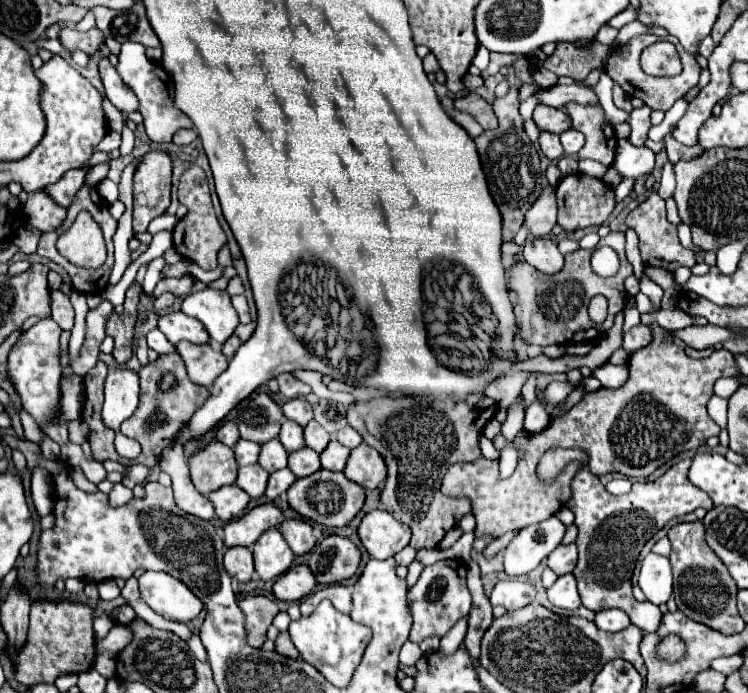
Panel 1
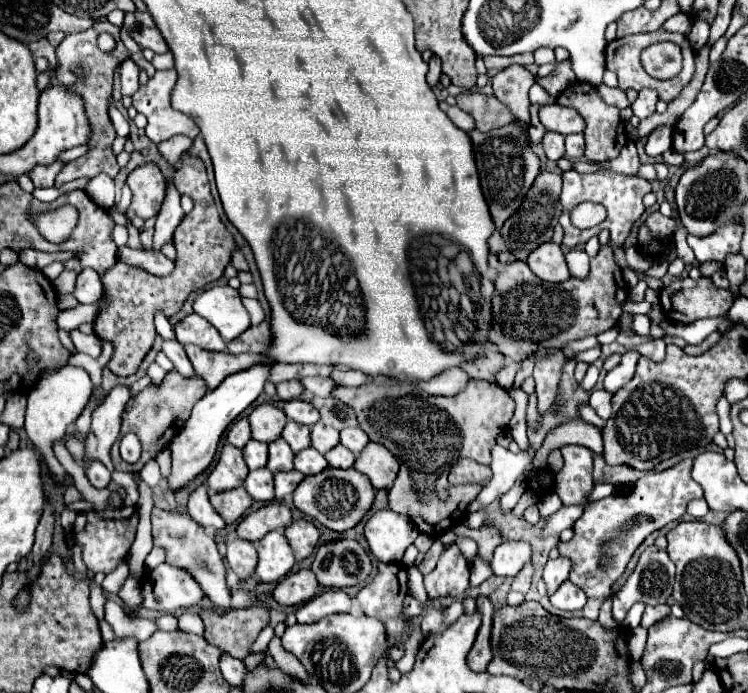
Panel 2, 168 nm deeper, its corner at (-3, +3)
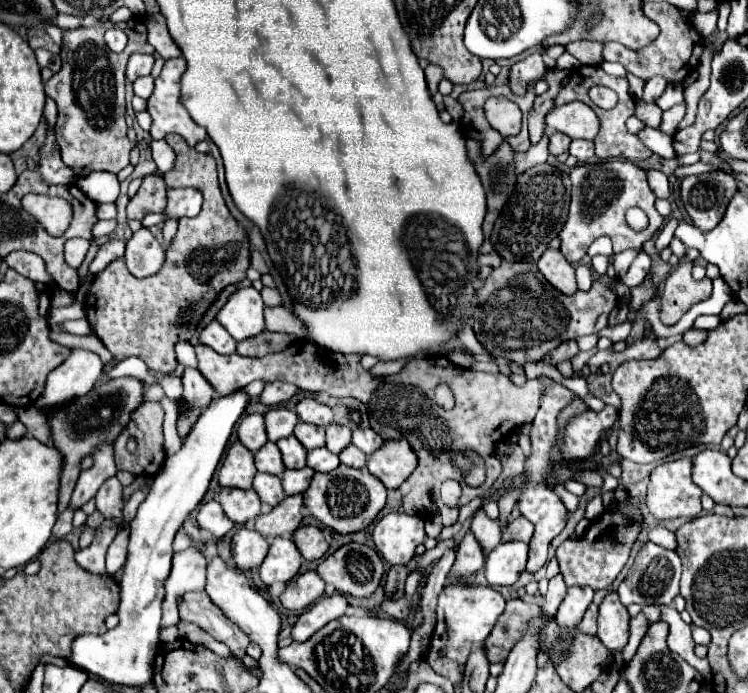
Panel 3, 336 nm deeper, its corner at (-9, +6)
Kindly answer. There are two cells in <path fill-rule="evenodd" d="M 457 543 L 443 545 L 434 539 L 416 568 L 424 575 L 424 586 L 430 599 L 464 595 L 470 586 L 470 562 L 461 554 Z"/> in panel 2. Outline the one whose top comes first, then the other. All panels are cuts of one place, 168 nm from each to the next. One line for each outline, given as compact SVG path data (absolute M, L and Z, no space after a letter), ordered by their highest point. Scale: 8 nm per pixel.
M434 539L433 545L429 548L429 551L425 553L423 558L416 561L416 568L418 568L421 574L426 575L432 572L436 567L437 561L441 557L441 553L445 550L445 545L443 545L440 539Z
M457 545L446 546L434 570L424 575L424 586L430 599L463 596L469 588L470 562Z

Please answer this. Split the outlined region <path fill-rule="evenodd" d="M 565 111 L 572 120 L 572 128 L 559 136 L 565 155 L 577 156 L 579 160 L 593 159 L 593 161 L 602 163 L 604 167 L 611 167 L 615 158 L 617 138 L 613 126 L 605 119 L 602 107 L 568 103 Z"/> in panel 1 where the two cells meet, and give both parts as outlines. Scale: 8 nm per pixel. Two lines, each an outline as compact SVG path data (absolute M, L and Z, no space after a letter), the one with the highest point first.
M578 103L566 104L565 111L572 120L572 128L585 136L585 143L577 159L593 159L604 167L611 167L617 144L613 126L605 119L602 107Z
M570 128L559 136L565 155L577 156L585 143L585 136L580 131Z

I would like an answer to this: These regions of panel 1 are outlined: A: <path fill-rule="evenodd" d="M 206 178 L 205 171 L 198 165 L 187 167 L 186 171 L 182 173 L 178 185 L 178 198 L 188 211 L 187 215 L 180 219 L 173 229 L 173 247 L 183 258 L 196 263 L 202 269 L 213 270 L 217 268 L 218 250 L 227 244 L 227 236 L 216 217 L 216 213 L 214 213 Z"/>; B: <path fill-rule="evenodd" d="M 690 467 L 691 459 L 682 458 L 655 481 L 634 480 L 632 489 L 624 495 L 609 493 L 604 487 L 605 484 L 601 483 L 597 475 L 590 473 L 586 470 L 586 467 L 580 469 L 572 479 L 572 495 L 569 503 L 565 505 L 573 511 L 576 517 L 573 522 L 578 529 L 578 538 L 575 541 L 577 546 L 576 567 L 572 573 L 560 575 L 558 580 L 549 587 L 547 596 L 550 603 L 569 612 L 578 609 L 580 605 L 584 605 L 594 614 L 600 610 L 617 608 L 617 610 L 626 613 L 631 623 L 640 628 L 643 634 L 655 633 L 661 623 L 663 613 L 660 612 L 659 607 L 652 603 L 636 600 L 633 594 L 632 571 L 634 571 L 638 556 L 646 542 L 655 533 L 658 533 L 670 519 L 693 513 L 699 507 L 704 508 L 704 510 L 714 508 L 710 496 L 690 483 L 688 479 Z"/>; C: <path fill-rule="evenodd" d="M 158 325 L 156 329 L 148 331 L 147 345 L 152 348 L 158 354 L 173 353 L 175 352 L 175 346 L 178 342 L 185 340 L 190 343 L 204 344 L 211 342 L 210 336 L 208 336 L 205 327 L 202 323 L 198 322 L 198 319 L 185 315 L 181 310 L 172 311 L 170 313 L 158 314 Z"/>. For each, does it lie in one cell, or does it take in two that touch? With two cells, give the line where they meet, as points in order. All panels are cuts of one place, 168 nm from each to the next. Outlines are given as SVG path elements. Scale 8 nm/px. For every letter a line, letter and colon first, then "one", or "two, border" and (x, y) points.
A: one
B: two, border (572, 572), (577, 588), (581, 604)
C: two, border (157, 326), (165, 336), (174, 346)

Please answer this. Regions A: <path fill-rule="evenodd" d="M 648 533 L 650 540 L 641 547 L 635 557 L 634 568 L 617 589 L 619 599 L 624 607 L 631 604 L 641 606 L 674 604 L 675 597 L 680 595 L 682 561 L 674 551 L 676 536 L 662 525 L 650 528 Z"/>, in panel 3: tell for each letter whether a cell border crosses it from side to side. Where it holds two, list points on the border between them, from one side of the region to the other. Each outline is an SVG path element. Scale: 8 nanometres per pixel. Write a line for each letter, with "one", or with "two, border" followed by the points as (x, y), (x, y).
A: two, border (650, 541), (662, 546), (673, 550)

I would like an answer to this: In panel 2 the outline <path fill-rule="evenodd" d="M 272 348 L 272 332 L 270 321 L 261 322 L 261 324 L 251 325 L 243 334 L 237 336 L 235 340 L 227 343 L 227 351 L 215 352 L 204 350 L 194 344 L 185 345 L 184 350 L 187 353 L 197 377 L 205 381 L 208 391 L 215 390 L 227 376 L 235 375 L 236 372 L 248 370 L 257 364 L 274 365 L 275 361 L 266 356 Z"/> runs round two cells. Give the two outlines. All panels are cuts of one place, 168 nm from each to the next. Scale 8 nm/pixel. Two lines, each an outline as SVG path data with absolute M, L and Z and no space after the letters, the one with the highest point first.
M270 321L261 324L251 325L243 334L235 340L227 343L227 351L231 354L255 353L264 354L272 348L272 332Z
M194 344L184 347L197 377L205 381L208 391L215 390L227 376L248 370L257 364L274 365L270 356L255 353L231 354L228 351L204 350Z

